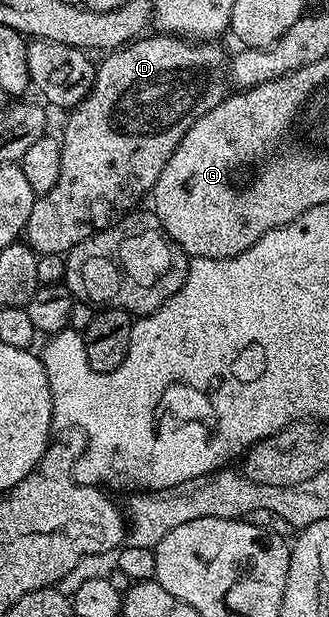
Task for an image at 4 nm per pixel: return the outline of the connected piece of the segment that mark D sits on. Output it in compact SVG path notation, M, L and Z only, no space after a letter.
M143 35L137 41L131 41L130 44L122 46L121 49L107 52L103 56L106 58L103 59L102 65L100 61L97 66L92 91L67 116L70 118L67 119L62 133L60 132L60 140L62 142L60 179L56 179L56 187L52 187L52 191L41 194L35 200L32 207L32 215L28 215L24 241L35 253L39 255L44 253L65 255L69 253L72 247L76 247L76 243L88 239L93 233L98 233L100 230L108 228L108 226L115 224L119 217L131 212L135 207L141 206L138 204L141 203L142 197L149 198L153 194L156 179L160 179L160 171L164 171L164 163L168 163L168 159L172 159L172 151L176 151L176 147L180 143L180 139L184 139L188 127L192 127L192 123L196 123L196 119L208 115L208 111L212 111L212 107L219 105L228 96L228 88L226 89L226 85L228 86L228 53L225 53L218 46L218 43L213 40L196 41L173 35L150 36Z

